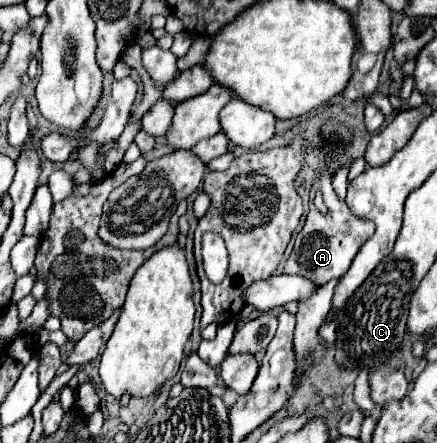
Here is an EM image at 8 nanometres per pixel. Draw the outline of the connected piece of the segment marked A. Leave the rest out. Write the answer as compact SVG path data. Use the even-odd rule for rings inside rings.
M324 168L320 172L320 180L316 182L316 186L322 190L324 196L324 204L328 206L328 216L322 216L316 206L310 204L310 212L306 218L304 228L298 232L296 236L296 244L294 250L290 254L290 258L284 264L284 272L286 274L300 274L310 278L316 284L326 284L332 278L340 278L346 274L346 270L350 268L356 252L362 248L362 244L374 234L374 222L366 220L366 218L356 218L352 216L350 208L346 206L344 200L340 200L332 188L332 176L330 170Z

